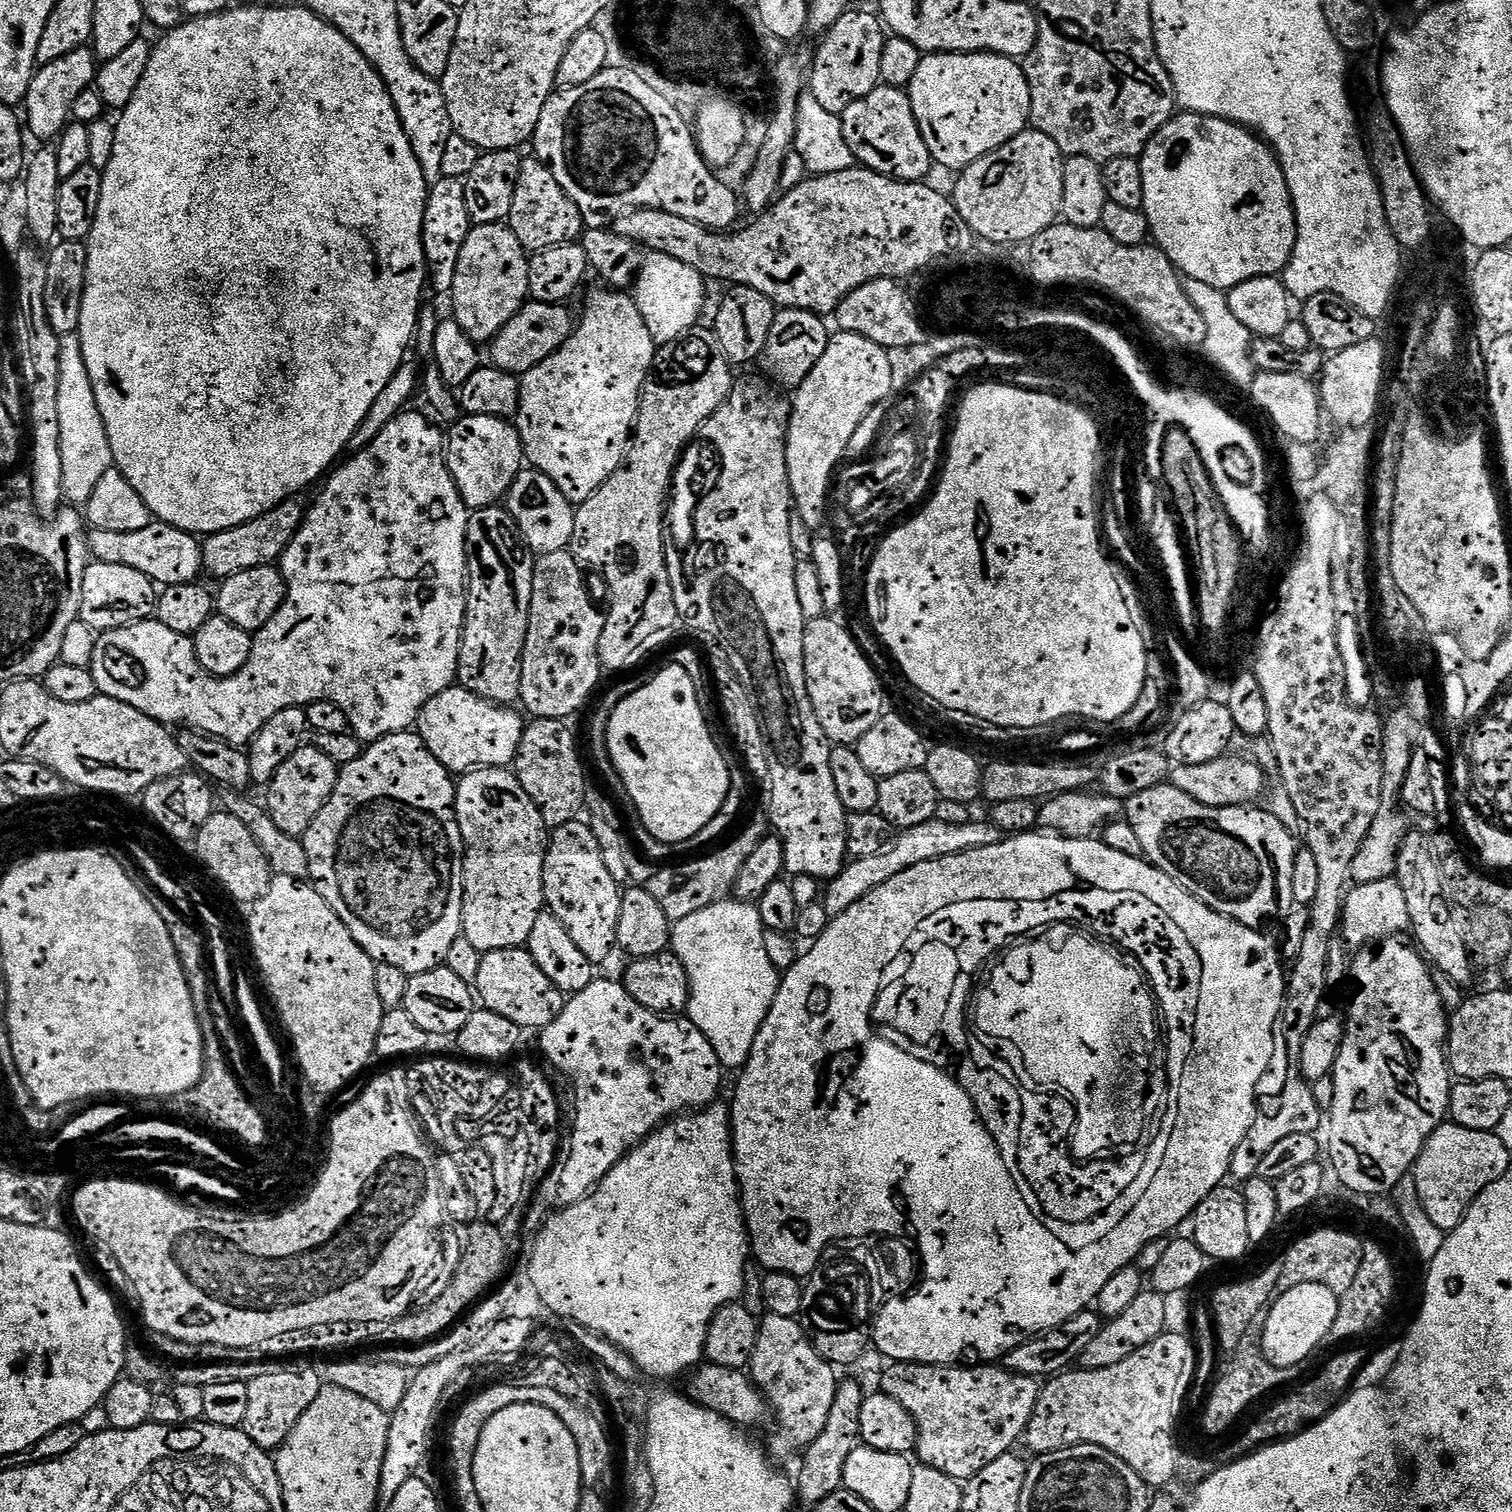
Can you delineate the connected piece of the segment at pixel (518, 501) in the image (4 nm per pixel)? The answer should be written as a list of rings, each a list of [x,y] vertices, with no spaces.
[[[521,470],[507,494],[506,507],[520,527],[524,543],[533,553],[562,552],[571,545],[576,517],[574,505],[564,497],[562,490],[558,490],[558,486],[554,486],[554,482],[550,482],[550,478],[546,478],[546,474],[535,470]]]

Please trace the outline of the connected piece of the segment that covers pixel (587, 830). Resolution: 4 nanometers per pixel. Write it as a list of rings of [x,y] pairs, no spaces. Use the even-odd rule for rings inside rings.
[[[574,819],[569,824],[555,829],[548,840],[548,851],[544,853],[544,902],[547,911],[554,913],[558,922],[566,926],[570,938],[574,938],[574,946],[590,958],[593,966],[600,966],[613,955],[617,947],[616,931],[618,930],[621,885],[610,878],[610,870],[606,870],[606,862],[602,862],[602,850],[598,846],[598,838],[594,838],[591,827],[587,823],[580,824]]]

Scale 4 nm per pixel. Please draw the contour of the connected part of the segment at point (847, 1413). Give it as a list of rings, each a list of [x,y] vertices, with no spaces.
[[[843,1379],[837,1385],[834,1404],[831,1406],[826,1426],[815,1442],[808,1445],[801,1459],[802,1466],[798,1478],[796,1477],[796,1494],[799,1503],[801,1500],[804,1505],[814,1508],[830,1493],[837,1492],[843,1487],[846,1458],[858,1446],[860,1440],[858,1419],[865,1395],[865,1389],[862,1390],[854,1380]]]

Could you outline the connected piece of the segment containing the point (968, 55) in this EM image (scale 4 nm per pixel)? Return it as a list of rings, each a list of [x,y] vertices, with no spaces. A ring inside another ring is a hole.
[[[933,52],[931,54],[921,55],[918,70],[914,70],[914,78],[912,79],[912,83],[908,85],[906,91],[912,103],[914,118],[922,130],[922,138],[930,150],[933,161],[935,161],[939,167],[941,164],[944,168],[956,168],[955,170],[969,168],[978,158],[982,158],[986,154],[998,150],[1003,144],[1010,142],[1018,133],[1025,131],[1025,129],[1029,127],[1032,118],[1032,107],[1030,106],[1028,74],[1021,65],[1019,68],[1016,64],[1019,63],[1017,63],[1013,57],[998,56],[994,52]]]

